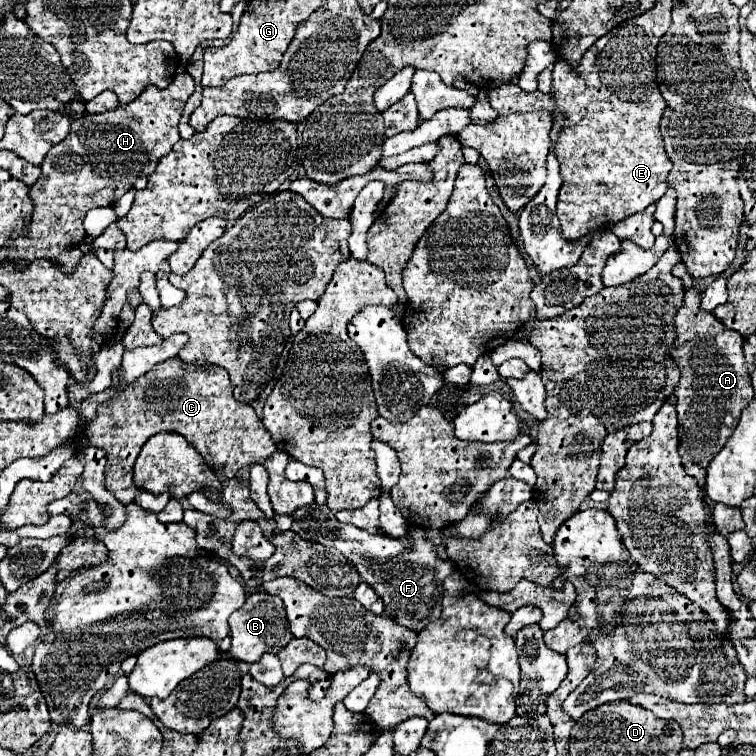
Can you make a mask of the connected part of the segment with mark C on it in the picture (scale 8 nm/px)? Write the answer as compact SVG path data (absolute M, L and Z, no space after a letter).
M178 357L158 363L152 371L136 379L126 389L98 407L98 417L80 427L78 435L86 435L92 445L106 451L106 489L120 501L130 503L136 495L132 481L134 461L148 437L160 431L176 431L198 449L210 467L224 467L226 477L234 477L240 467L268 459L276 445L256 411L232 395L228 373L218 365L186 365Z

